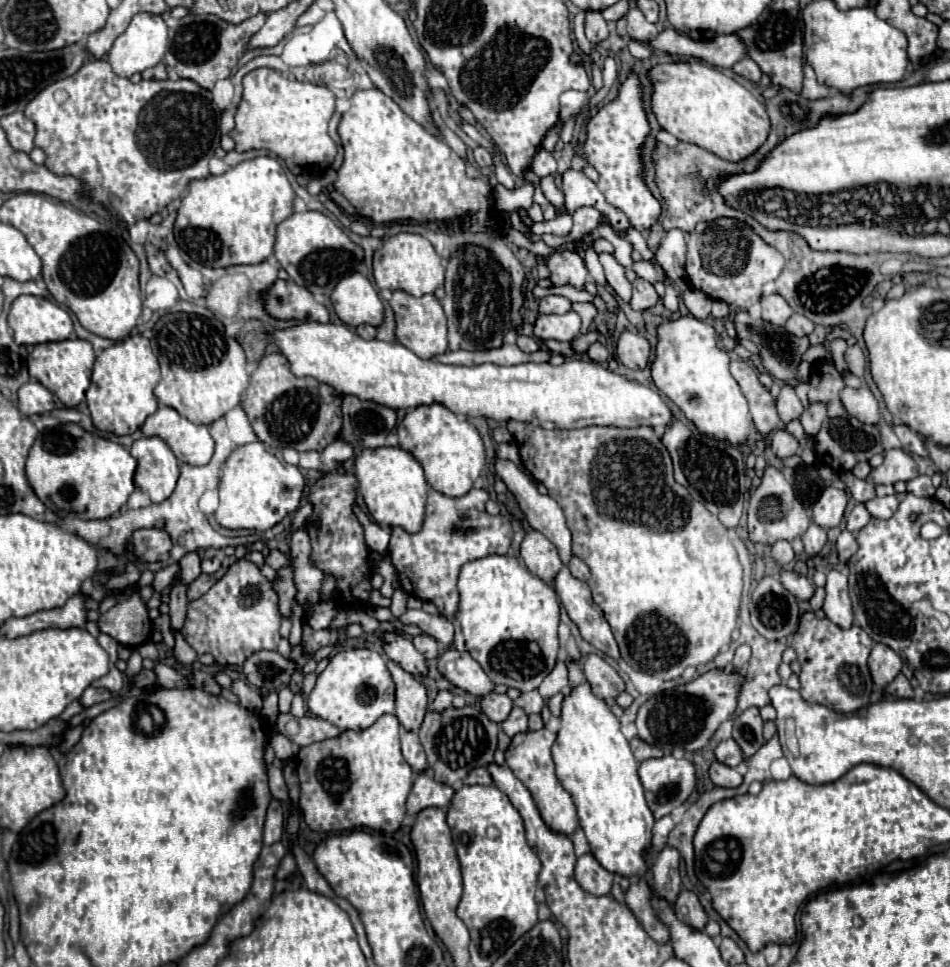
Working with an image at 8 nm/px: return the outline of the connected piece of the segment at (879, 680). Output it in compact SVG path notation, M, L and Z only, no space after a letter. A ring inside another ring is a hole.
M876 643L872 647L870 657L868 657L868 667L870 667L874 683L880 685L880 687L886 687L900 673L902 659L890 647L886 647L882 643Z

